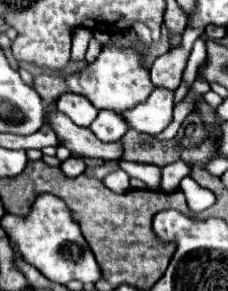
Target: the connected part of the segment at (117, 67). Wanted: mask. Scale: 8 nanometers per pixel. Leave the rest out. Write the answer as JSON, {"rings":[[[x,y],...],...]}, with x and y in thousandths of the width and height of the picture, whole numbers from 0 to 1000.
{"rings":[[[474,151],[447,165],[447,179],[430,186],[430,199],[404,220],[386,220],[360,247],[342,247],[342,268],[333,268],[333,254],[272,261],[272,268],[184,254],[184,261],[149,261],[149,302],[202,357],[246,351],[289,316],[325,316],[325,323],[377,330],[430,378],[544,385],[544,378],[596,364],[605,351],[632,351],[684,296],[658,275],[658,247],[623,213],[614,172],[509,165],[509,158]]]}

